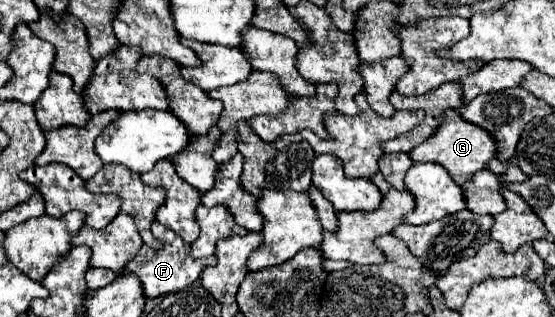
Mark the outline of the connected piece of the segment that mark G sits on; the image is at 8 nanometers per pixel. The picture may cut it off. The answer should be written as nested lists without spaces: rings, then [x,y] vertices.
[[[445,110],[441,124],[437,126],[437,130],[419,146],[415,146],[409,152],[409,158],[415,164],[421,162],[435,162],[441,164],[453,178],[455,184],[463,184],[467,182],[477,170],[481,170],[489,160],[495,158],[495,142],[493,138],[489,138],[489,134],[485,134],[485,130],[479,130],[479,126],[473,126],[469,122],[465,122],[457,110]]]

